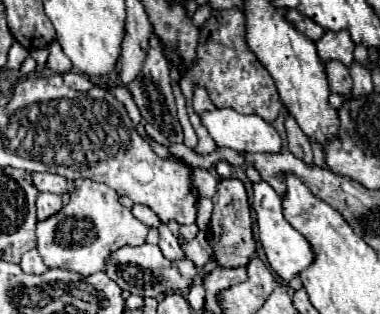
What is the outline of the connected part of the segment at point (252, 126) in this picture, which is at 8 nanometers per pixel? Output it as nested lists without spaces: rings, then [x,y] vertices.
[[[215,109],[201,115],[203,125],[209,129],[209,135],[217,143],[217,147],[229,147],[235,151],[249,151],[249,153],[279,153],[281,151],[281,137],[271,123],[257,115],[241,115],[233,109]]]

